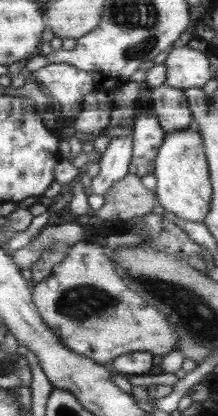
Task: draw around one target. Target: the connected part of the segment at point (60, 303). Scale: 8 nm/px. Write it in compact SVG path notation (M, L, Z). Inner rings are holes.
M79 241L66 252L66 258L52 268L52 274L31 290L38 311L63 344L106 365L125 353L147 351L163 357L176 350L178 338L165 315L123 284L125 281L117 276L99 244Z

